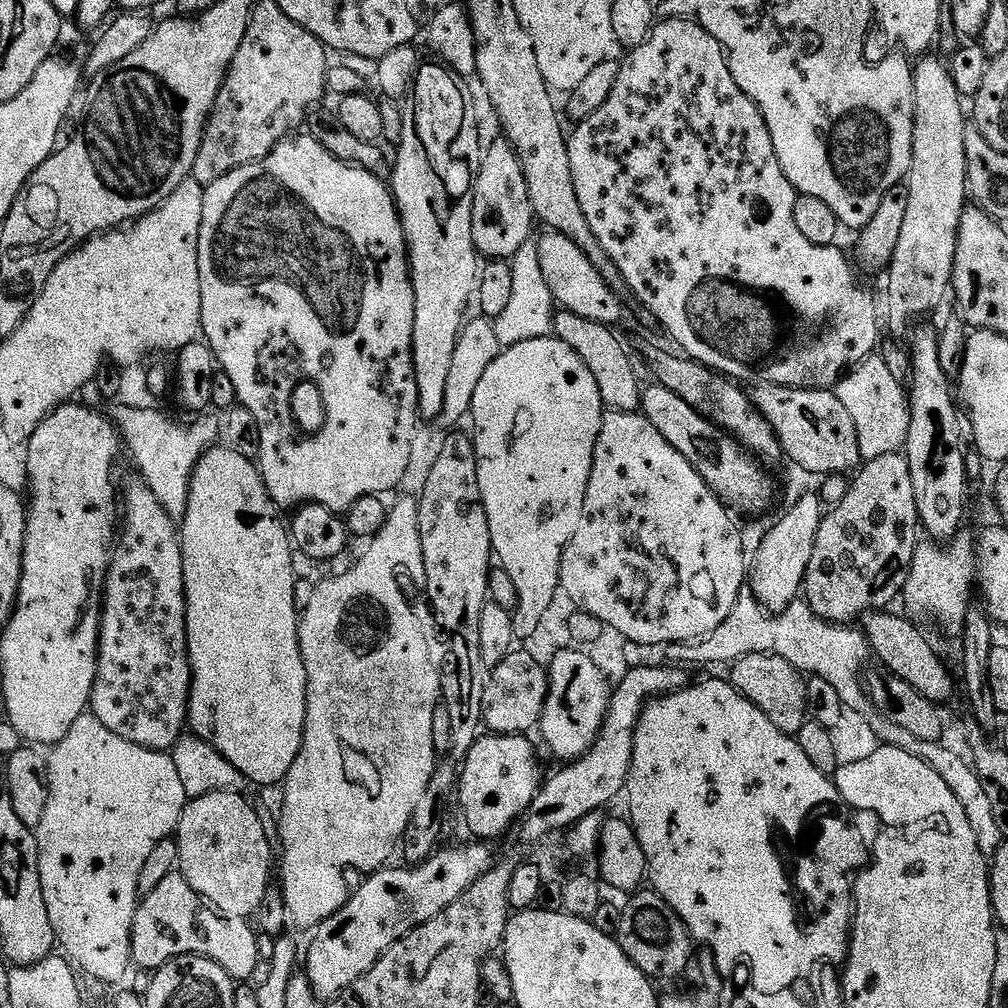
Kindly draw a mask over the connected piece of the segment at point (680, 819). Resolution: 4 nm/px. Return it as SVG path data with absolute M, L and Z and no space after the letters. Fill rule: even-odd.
M727 679L704 680L701 684L695 684L645 704L636 727L632 765L628 771L627 815L646 854L646 876L651 891L658 893L680 915L692 933L692 942L698 954L710 952L712 946L723 972L737 971L738 966L750 966L750 970L756 974L755 984L764 987L767 993L774 993L785 989L785 985L793 977L799 976L800 971L810 972L818 962L829 960L840 966L847 960L854 911L852 885L857 873L869 863L872 849L876 846L877 833L872 832L870 821L863 820L860 817L863 815L854 814L853 809L844 803L835 783L825 773L819 772L810 758L806 758L806 750L802 750L799 739L778 730L778 726L774 726L774 722L770 722L770 718L766 718L766 714L762 714L754 702L745 700L743 694L731 687Z

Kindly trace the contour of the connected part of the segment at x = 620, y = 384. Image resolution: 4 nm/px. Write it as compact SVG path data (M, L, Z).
M557 311L554 316L554 335L557 340L566 342L574 354L578 354L585 362L590 374L598 383L604 406L609 411L635 412L640 409L640 384L632 360L624 349L624 344L615 336L613 329L606 324L582 318L573 312Z

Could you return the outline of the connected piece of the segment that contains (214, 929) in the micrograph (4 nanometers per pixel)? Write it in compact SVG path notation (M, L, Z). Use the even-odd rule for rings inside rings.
M177 870L139 901L132 927L132 959L137 969L155 970L179 956L205 956L226 969L233 981L248 982L260 964L258 932L250 925L220 915Z

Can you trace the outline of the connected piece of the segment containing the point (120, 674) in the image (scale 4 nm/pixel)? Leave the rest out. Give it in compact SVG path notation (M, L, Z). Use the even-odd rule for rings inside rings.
M136 478L128 489L123 489L122 496L128 499L128 505L123 505L122 531L114 544L108 562L108 577L104 579L104 598L100 610L100 653L96 655L96 681L92 687L92 699L90 701L91 715L106 726L106 730L114 730L118 738L126 738L126 742L134 742L143 748L149 748L155 752L168 752L185 735L188 722L188 695L192 689L192 667L188 657L188 635L186 634L186 594L184 593L184 563L182 562L182 546L177 521L162 510L162 502L154 496L154 490L144 484L144 481Z

